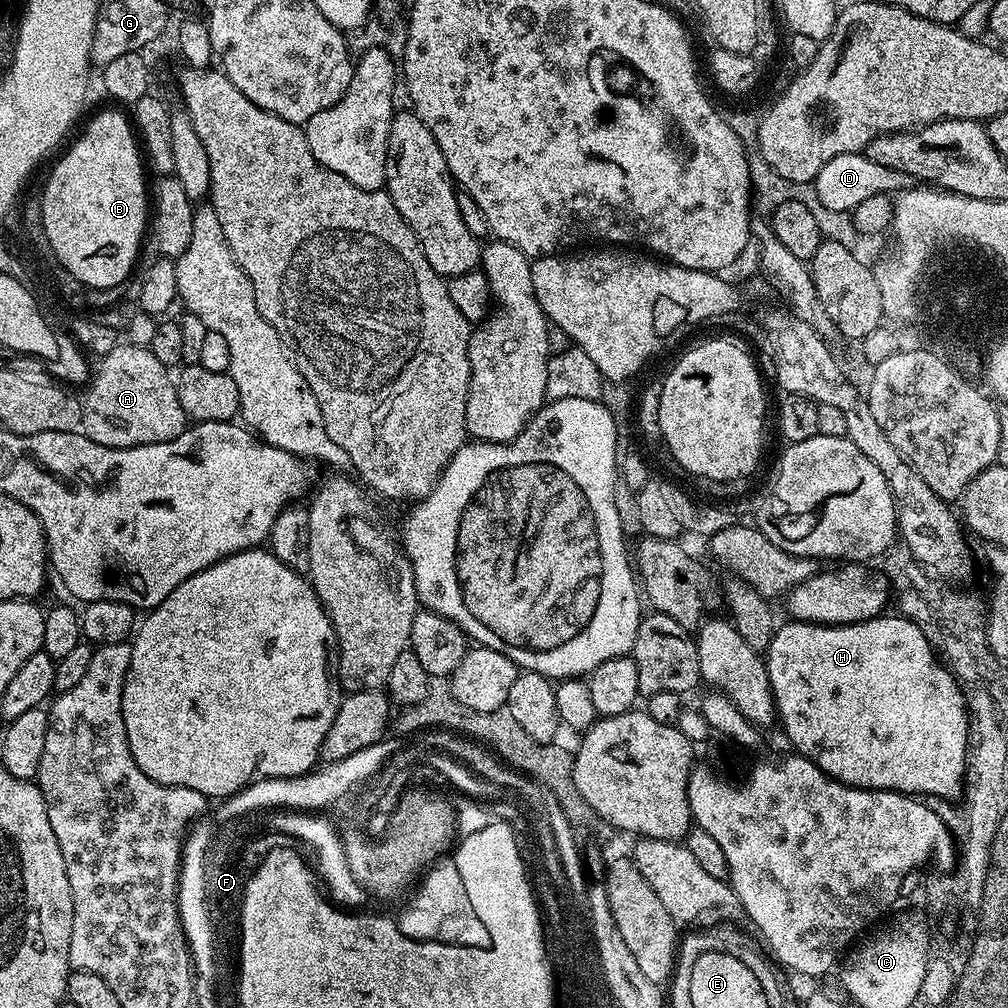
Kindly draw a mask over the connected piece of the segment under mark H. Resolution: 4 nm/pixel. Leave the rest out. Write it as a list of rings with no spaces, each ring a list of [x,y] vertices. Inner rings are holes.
[[[881,614],[863,620],[862,622],[854,622],[853,624],[807,624],[805,620],[792,620],[788,624],[781,623],[776,629],[774,638],[770,642],[766,653],[766,663],[768,666],[768,677],[770,678],[770,686],[772,687],[772,699],[776,705],[778,713],[778,724],[784,727],[784,732],[788,735],[788,740],[793,744],[795,751],[801,756],[805,756],[810,762],[818,765],[822,771],[831,780],[837,780],[843,784],[849,784],[852,788],[873,788],[874,790],[882,790],[883,792],[903,792],[905,796],[914,796],[917,798],[929,798],[937,796],[940,799],[955,801],[961,795],[965,786],[965,772],[968,764],[968,754],[970,751],[970,713],[968,706],[964,702],[964,692],[960,689],[960,683],[948,672],[948,669],[937,659],[937,655],[933,652],[931,645],[928,644],[926,638],[923,637],[922,630],[918,628],[913,620],[909,620],[907,616],[901,614]]]

